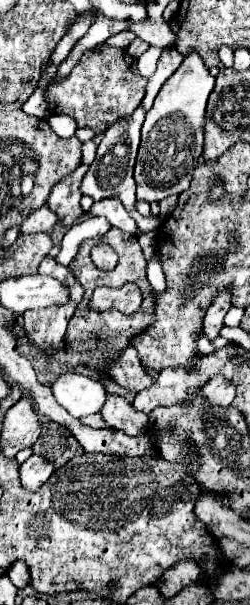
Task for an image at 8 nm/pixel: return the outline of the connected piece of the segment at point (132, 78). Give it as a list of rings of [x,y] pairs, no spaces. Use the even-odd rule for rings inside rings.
[[[101,43],[95,49],[85,51],[73,71],[47,89],[47,105],[51,113],[71,115],[79,127],[91,127],[97,135],[101,135],[107,127],[111,127],[111,123],[135,111],[145,95],[145,85],[147,81],[137,71],[137,59],[133,59],[125,49]]]

